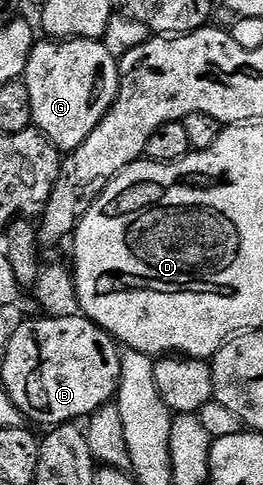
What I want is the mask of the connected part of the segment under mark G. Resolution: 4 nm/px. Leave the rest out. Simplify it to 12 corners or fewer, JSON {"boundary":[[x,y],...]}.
{"boundary":[[47,38],[25,73],[32,125],[70,154],[119,93],[98,40]]}

